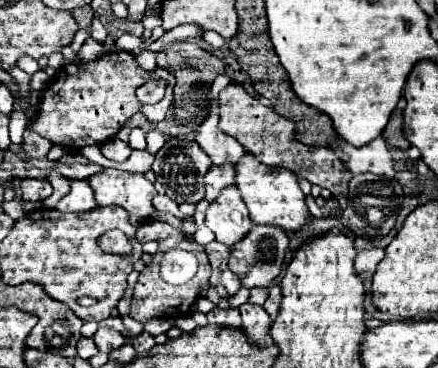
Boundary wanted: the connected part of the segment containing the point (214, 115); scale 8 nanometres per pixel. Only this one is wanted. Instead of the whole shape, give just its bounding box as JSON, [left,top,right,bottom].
[196,102,246,166]

